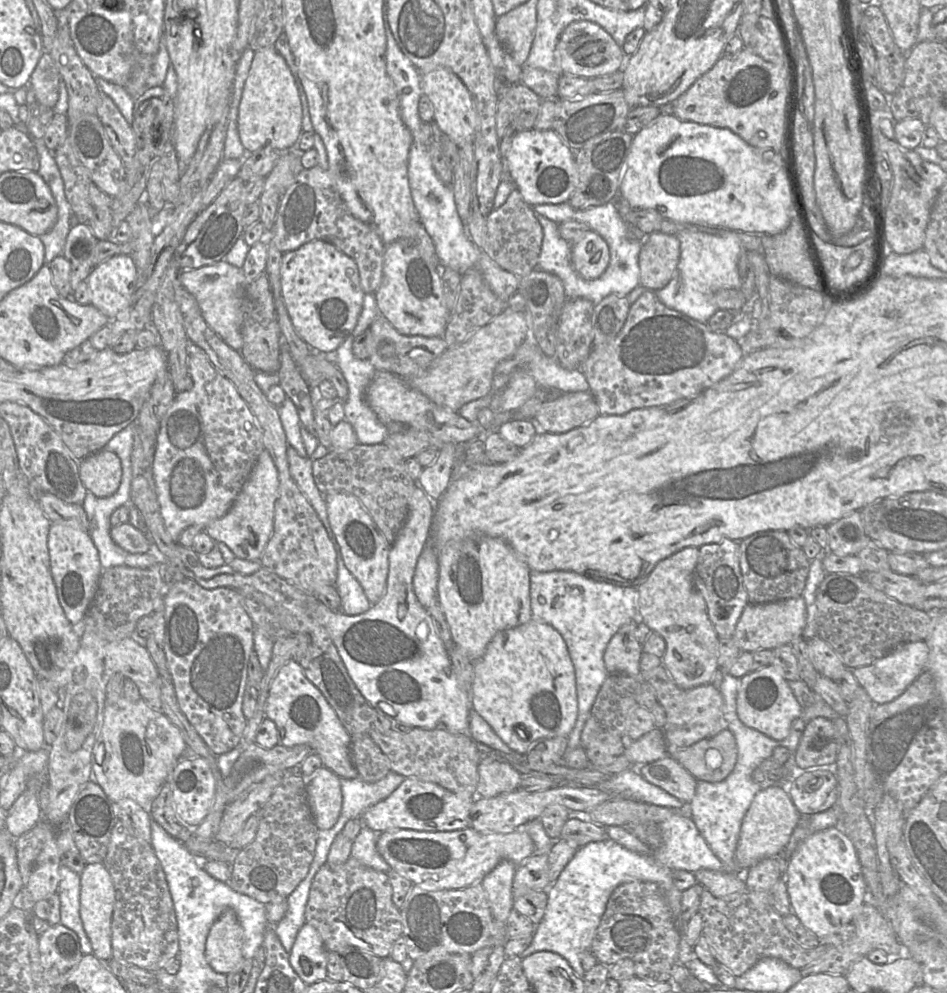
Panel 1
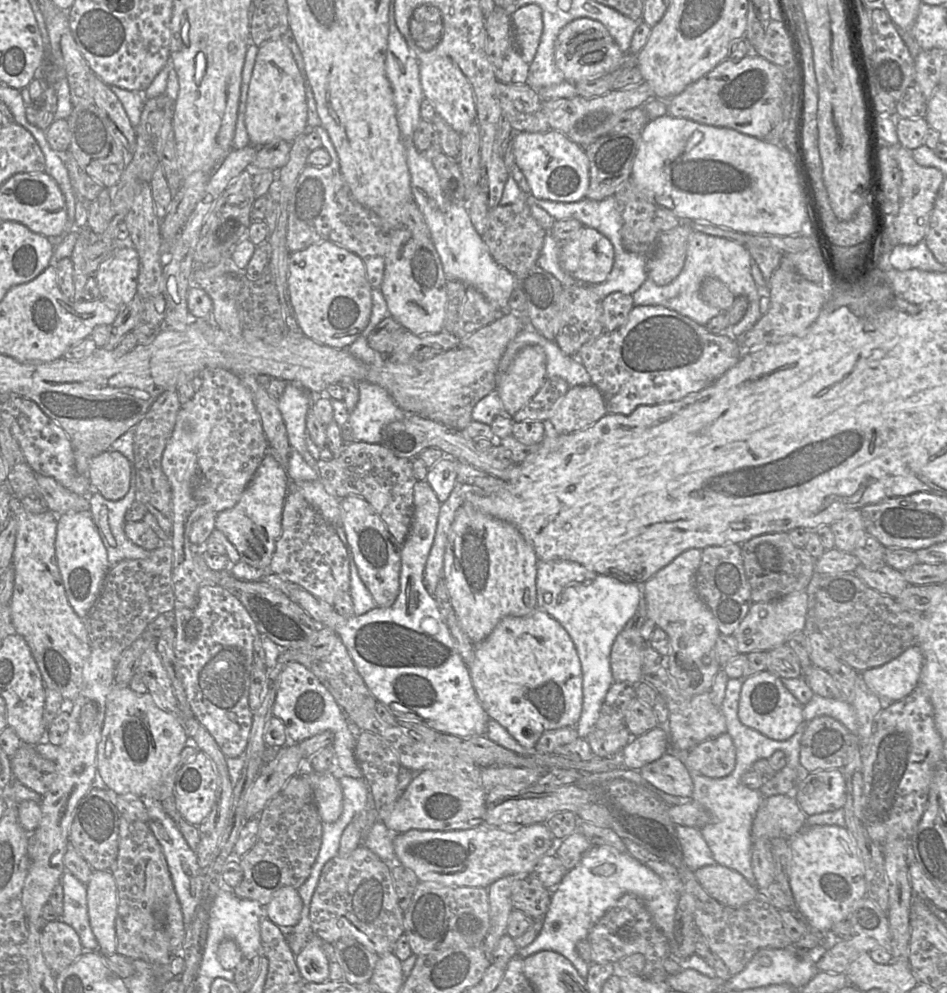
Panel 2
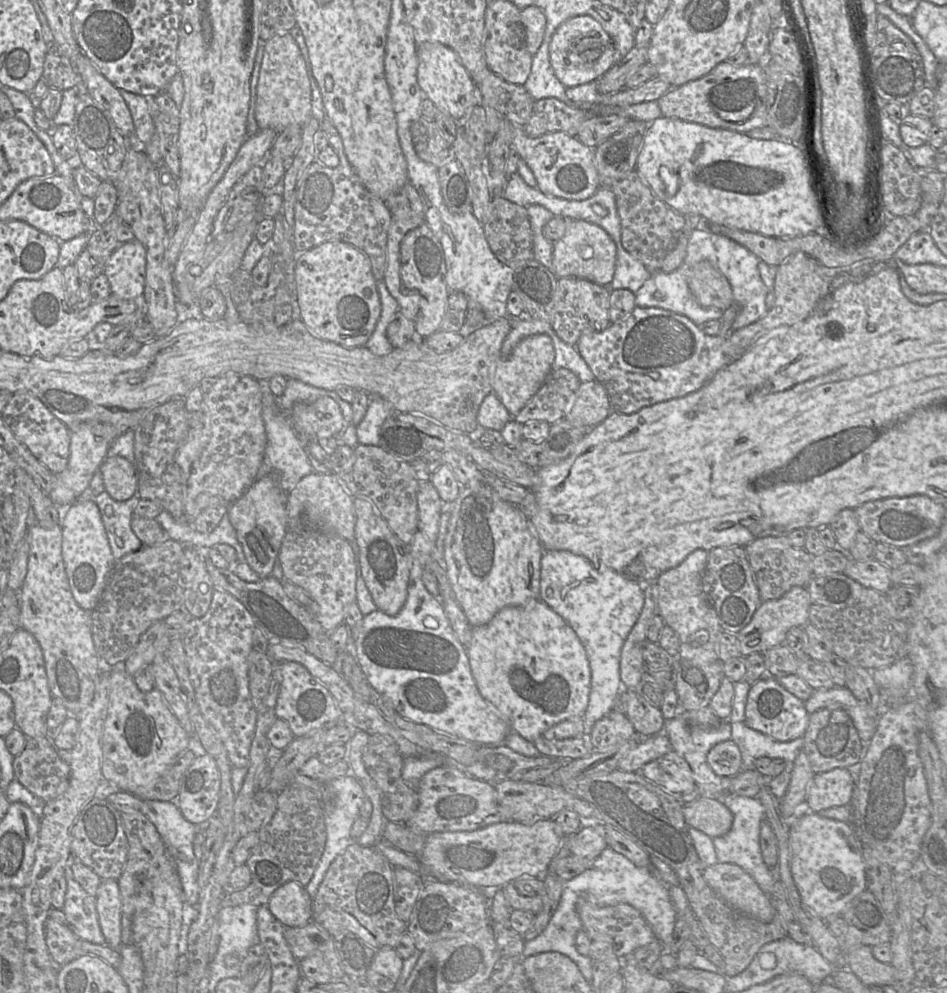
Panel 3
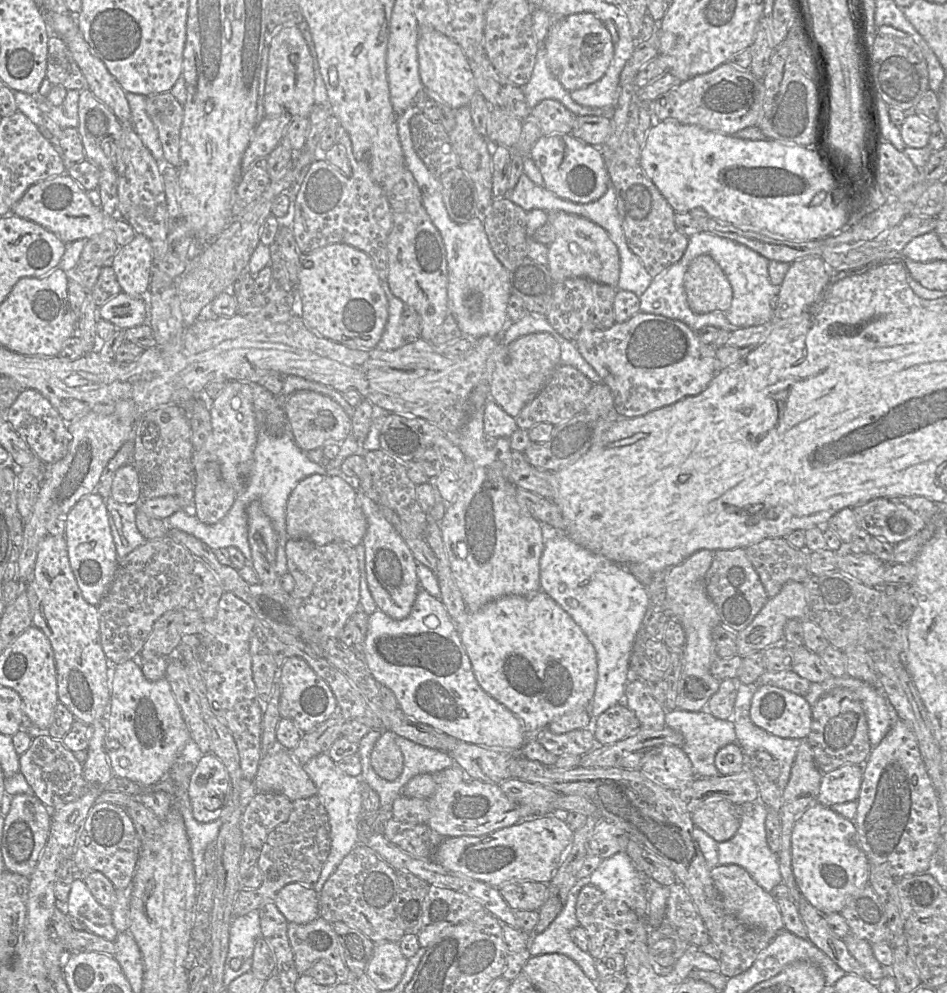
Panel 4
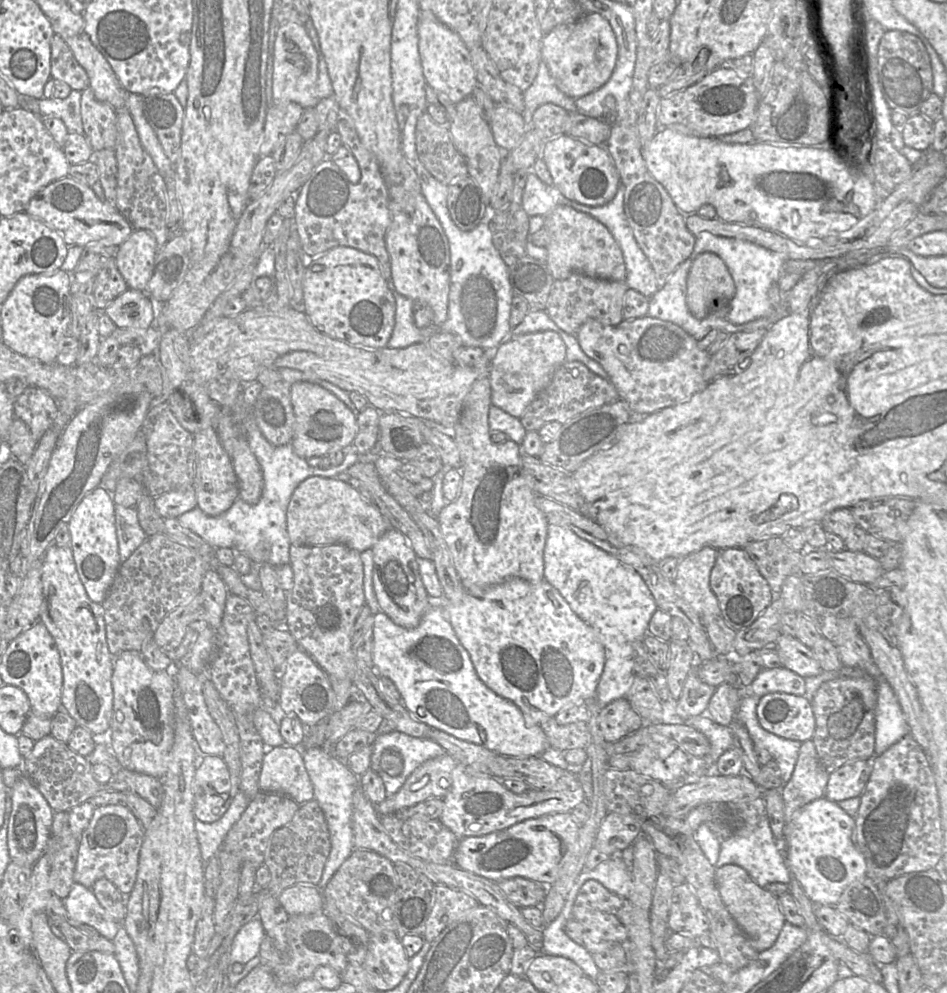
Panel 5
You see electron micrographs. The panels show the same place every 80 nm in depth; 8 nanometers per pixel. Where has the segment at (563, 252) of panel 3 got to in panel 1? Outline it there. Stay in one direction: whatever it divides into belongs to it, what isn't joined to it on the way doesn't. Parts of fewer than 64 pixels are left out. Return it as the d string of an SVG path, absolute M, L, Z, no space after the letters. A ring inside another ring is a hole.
M590 230L579 240L571 242L571 261L580 276L596 279L609 264L609 247L597 232Z

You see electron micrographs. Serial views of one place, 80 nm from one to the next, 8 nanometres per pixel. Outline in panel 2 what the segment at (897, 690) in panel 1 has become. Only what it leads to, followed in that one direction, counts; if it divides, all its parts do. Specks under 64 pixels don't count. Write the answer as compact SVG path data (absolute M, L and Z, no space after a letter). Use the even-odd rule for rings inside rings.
M918 645L907 648L888 663L864 670L861 677L880 699L902 700L918 685L924 657Z

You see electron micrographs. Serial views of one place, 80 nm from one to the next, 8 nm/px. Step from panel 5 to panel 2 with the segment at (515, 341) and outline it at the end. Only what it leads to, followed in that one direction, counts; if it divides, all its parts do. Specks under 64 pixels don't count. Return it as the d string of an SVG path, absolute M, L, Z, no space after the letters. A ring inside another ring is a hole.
M539 346L520 350L506 372L498 378L496 390L503 412L513 417L538 392L546 380L546 355Z

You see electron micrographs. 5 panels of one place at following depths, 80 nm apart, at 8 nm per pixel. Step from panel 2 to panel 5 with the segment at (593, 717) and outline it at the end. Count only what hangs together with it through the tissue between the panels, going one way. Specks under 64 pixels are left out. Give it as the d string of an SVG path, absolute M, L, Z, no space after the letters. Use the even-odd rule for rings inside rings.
M548 525L548 537L544 548L544 581L554 588L572 610L597 633L605 650L605 664L595 697L600 709L626 696L635 671L632 670L634 643L648 634L648 624L658 609L655 600L642 577L629 565L609 555L572 531L557 525Z

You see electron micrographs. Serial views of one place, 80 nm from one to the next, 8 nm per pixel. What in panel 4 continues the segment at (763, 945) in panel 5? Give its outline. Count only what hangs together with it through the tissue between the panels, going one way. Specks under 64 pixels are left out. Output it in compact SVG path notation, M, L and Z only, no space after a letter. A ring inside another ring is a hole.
M719 864L711 869L710 874L724 905L736 918L774 938L784 930L777 901L743 867L735 864Z

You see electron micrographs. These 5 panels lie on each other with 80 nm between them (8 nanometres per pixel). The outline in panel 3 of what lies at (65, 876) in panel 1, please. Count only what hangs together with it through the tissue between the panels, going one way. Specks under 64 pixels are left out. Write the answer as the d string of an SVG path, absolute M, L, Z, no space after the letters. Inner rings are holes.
M67 879L63 911L76 936L91 943L105 944L95 897L88 894L74 879Z

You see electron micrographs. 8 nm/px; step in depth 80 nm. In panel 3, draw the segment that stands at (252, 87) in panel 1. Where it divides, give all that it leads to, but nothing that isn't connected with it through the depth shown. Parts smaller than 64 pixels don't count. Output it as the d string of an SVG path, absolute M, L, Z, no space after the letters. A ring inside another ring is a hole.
M277 34L263 44L256 87L255 119L259 129L283 131L290 125L304 127L312 117L312 91L305 59L293 36Z

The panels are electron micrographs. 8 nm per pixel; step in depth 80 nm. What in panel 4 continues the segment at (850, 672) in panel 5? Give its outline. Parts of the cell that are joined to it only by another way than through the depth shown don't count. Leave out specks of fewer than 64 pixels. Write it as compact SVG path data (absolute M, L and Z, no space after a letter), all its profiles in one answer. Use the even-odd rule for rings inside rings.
M847 675L839 678L832 676L826 681L811 683L805 698L813 706L822 696L838 688L848 688L857 695L866 715L872 749L875 748L899 719L895 709L880 688Z

